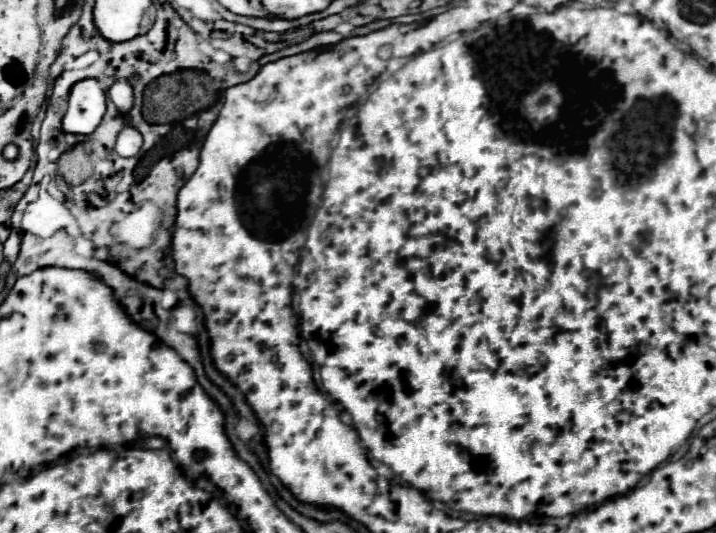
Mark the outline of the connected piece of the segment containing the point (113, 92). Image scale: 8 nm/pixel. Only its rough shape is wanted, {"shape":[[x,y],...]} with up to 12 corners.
{"shape":[[128,80],[110,86],[110,100],[122,116],[134,106],[134,90]]}

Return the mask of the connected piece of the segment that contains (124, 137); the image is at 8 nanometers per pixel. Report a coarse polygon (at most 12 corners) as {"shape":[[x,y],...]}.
{"shape":[[126,126],[120,130],[116,152],[124,158],[139,155],[142,134]]}

